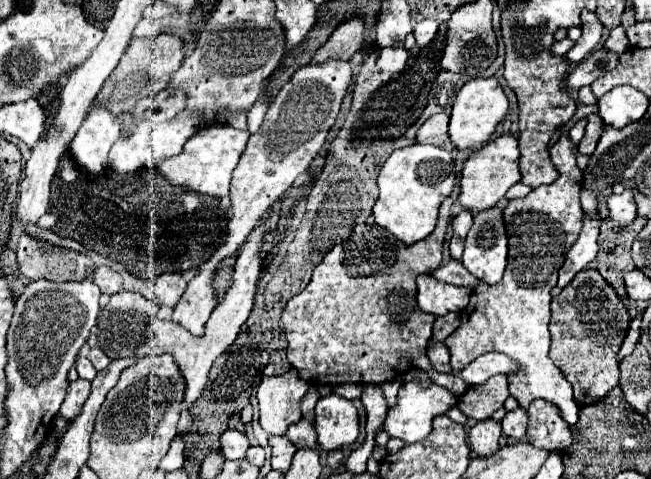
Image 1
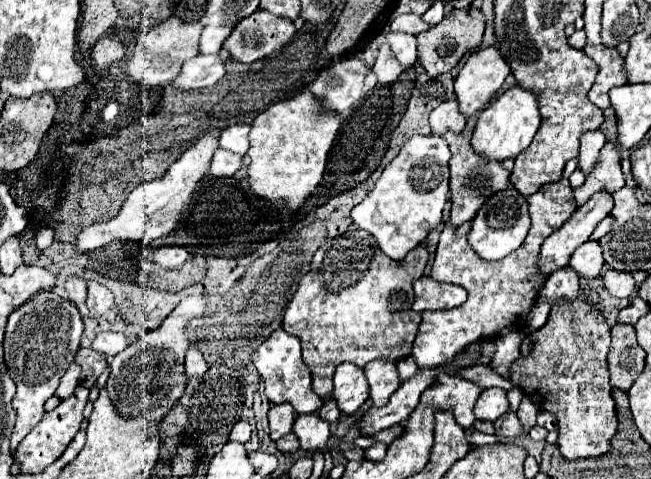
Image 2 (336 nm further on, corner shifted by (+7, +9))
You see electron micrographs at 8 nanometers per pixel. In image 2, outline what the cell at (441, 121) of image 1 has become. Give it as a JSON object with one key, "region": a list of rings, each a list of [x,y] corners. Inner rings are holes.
{"region":[[[445,100],[443,104],[439,104],[431,116],[429,116],[429,124],[431,124],[431,134],[435,136],[443,136],[445,132],[461,132],[465,128],[465,116],[459,112],[459,104],[457,100]]]}

